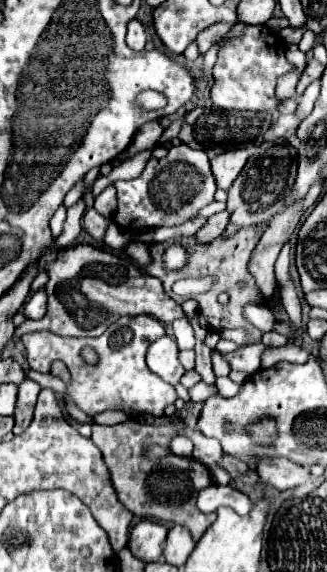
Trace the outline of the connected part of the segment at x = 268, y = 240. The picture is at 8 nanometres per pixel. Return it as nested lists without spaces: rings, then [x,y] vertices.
[[[301,199],[289,203],[281,213],[277,213],[271,221],[267,231],[263,233],[253,257],[251,257],[251,267],[249,271],[253,273],[259,289],[263,291],[263,295],[267,295],[269,299],[275,297],[277,293],[277,283],[275,283],[275,273],[273,273],[273,265],[275,259],[283,247],[283,243],[291,237],[291,233],[295,231],[299,219],[303,215],[303,203]]]

